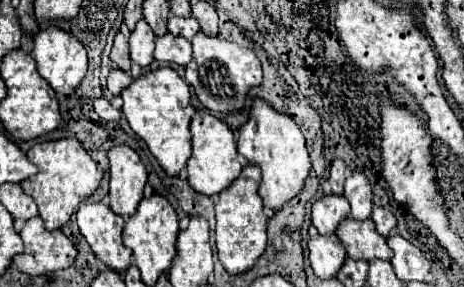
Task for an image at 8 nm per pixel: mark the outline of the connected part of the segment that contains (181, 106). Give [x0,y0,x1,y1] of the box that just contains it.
[123,68,191,178]

